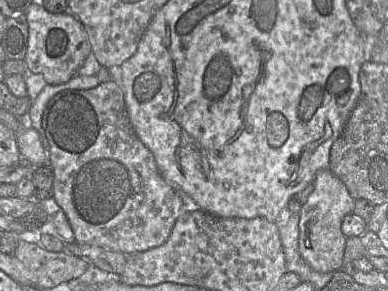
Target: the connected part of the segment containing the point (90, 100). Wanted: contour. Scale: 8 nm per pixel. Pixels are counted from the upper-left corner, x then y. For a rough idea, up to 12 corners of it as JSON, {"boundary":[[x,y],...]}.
{"boundary":[[122,86],[64,90],[42,116],[75,242],[164,244],[183,211]]}

